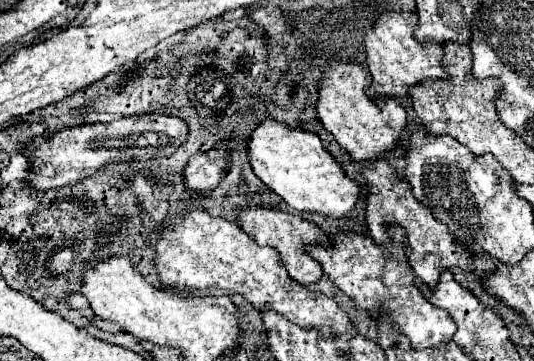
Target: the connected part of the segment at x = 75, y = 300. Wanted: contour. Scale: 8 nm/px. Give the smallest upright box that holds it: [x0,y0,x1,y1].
[66,292,122,332]

